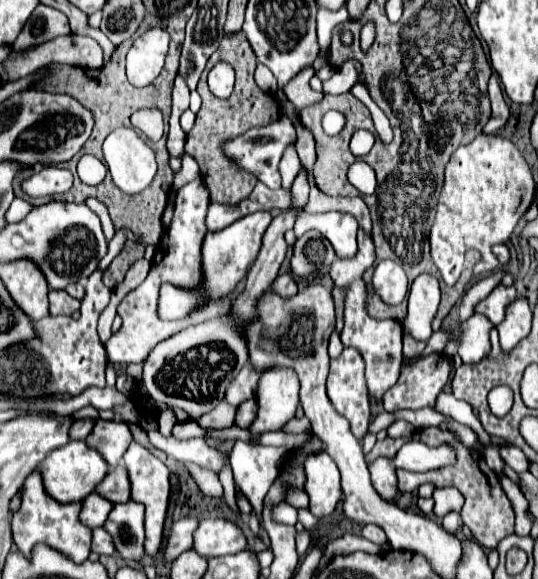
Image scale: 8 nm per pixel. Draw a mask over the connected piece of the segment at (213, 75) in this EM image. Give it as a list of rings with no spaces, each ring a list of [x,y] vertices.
[[[217,64],[211,72],[209,72],[209,88],[213,94],[217,94],[219,98],[229,98],[229,94],[233,92],[235,83],[235,72],[231,66],[227,64]]]

